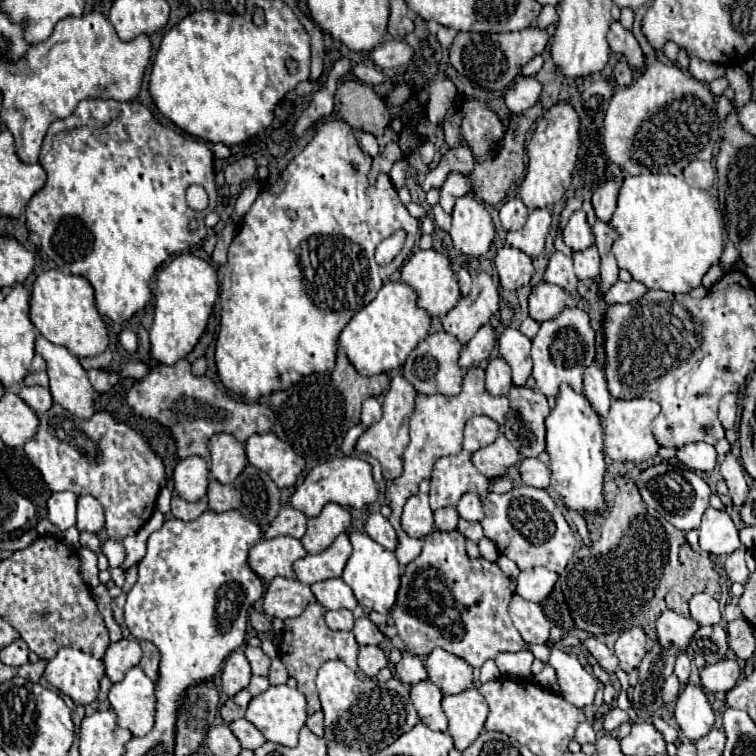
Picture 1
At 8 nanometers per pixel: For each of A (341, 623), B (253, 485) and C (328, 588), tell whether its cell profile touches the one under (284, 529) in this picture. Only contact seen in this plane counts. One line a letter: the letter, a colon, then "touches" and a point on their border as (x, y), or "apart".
A: apart
B: touches (274, 519)
C: apart

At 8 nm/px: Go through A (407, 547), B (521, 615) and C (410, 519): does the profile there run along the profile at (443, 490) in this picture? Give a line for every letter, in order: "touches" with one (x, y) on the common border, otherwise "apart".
A: touches (442, 457)
B: apart
C: touches (429, 504)

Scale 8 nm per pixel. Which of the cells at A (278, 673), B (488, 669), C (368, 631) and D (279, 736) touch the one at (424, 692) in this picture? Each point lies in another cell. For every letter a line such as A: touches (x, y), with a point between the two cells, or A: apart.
A: apart
B: apart
C: apart
D: apart

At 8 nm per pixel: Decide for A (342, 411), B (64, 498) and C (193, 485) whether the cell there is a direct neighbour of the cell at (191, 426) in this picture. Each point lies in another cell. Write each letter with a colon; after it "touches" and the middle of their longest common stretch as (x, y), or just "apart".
A: touches (273, 413)
B: apart
C: touches (194, 455)

